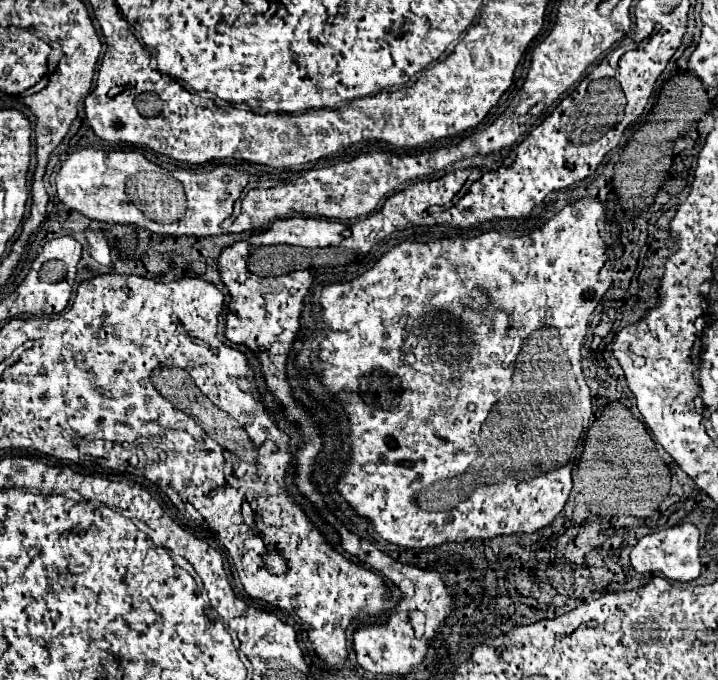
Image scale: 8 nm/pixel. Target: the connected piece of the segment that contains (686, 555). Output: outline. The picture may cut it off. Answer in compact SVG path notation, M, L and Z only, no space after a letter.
M680 523L670 529L642 537L630 553L630 563L636 573L660 571L668 579L692 581L700 575L700 555L698 555L698 529L692 523Z

